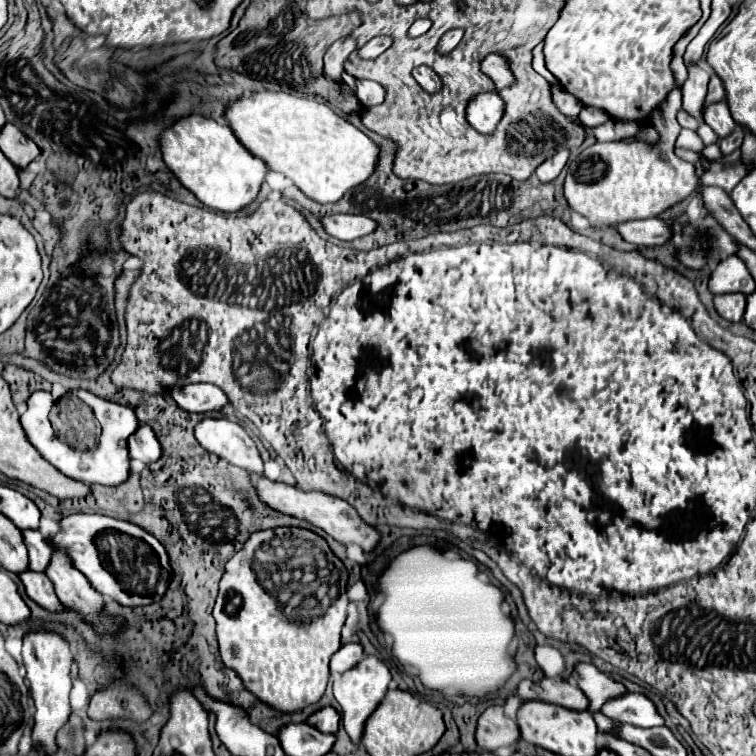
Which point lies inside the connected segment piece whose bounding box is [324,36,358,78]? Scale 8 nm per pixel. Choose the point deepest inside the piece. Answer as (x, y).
(333, 59)

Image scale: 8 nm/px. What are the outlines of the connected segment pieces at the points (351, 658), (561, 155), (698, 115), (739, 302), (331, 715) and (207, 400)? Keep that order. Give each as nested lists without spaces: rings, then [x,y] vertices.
[[[344,644],[338,648],[338,652],[332,656],[330,660],[330,672],[332,674],[342,674],[348,668],[352,668],[360,658],[362,658],[364,650],[360,644]]]
[[[562,150],[562,152],[558,152],[556,156],[552,156],[550,160],[546,160],[546,162],[542,162],[538,168],[536,168],[536,176],[538,176],[538,180],[540,182],[552,182],[558,174],[560,174],[560,170],[564,168],[564,164],[568,162],[568,156],[570,156],[570,152],[568,150]]]
[[[690,66],[688,68],[688,80],[682,84],[682,110],[686,110],[690,116],[694,116],[698,122],[704,122],[704,108],[702,108],[702,100],[706,100],[708,94],[708,80],[710,76],[698,68],[698,66]]]
[[[722,294],[714,296],[716,312],[730,322],[740,322],[746,310],[746,296],[744,294]]]
[[[324,706],[320,710],[316,710],[314,714],[308,716],[306,724],[318,728],[320,732],[326,732],[326,734],[336,734],[338,730],[338,712],[332,708],[332,706]]]
[[[190,384],[184,388],[172,388],[170,396],[176,404],[188,412],[220,412],[230,404],[228,396],[214,384]]]

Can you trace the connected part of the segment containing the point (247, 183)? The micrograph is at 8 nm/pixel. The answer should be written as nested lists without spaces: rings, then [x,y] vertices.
[[[186,116],[162,132],[160,146],[166,166],[202,204],[220,212],[238,212],[250,206],[268,174],[264,160],[254,156],[238,142],[230,126],[218,124],[206,116]]]

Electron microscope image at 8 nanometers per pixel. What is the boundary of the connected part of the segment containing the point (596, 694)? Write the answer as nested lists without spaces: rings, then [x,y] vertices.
[[[578,664],[572,676],[576,678],[578,688],[586,694],[590,702],[588,704],[590,712],[600,712],[606,700],[614,700],[616,696],[622,696],[628,692],[628,688],[622,682],[608,678],[604,672],[600,672],[592,664]]]

